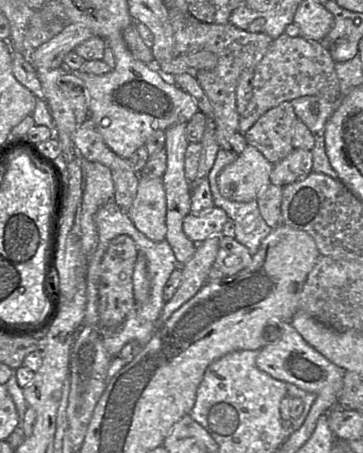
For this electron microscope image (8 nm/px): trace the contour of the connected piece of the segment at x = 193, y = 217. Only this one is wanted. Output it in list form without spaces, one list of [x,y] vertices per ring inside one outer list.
[[[213,206],[205,212],[191,212],[183,220],[183,231],[194,243],[201,243],[211,236],[221,235],[229,217],[226,212]]]

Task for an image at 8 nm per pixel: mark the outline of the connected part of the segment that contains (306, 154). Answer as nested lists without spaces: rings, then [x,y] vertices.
[[[294,148],[284,159],[273,165],[270,183],[283,187],[302,180],[312,172],[312,164],[311,150]]]

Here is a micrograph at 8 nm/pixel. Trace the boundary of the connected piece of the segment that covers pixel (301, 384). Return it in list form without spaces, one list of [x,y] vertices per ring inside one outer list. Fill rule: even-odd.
[[[285,321],[280,323],[278,327],[269,328],[266,336],[270,342],[259,350],[256,365],[274,379],[294,384],[302,390],[315,394],[318,394],[322,388],[329,384],[343,383],[345,370],[310,346],[292,327],[291,322]]]

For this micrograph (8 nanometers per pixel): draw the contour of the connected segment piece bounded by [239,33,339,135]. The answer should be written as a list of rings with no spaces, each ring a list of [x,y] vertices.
[[[280,35],[273,40],[267,52],[254,68],[251,100],[240,116],[239,132],[243,135],[268,110],[283,102],[302,96],[319,96],[334,102],[339,95],[339,80],[335,72],[335,61],[329,50],[320,41],[302,36]]]

